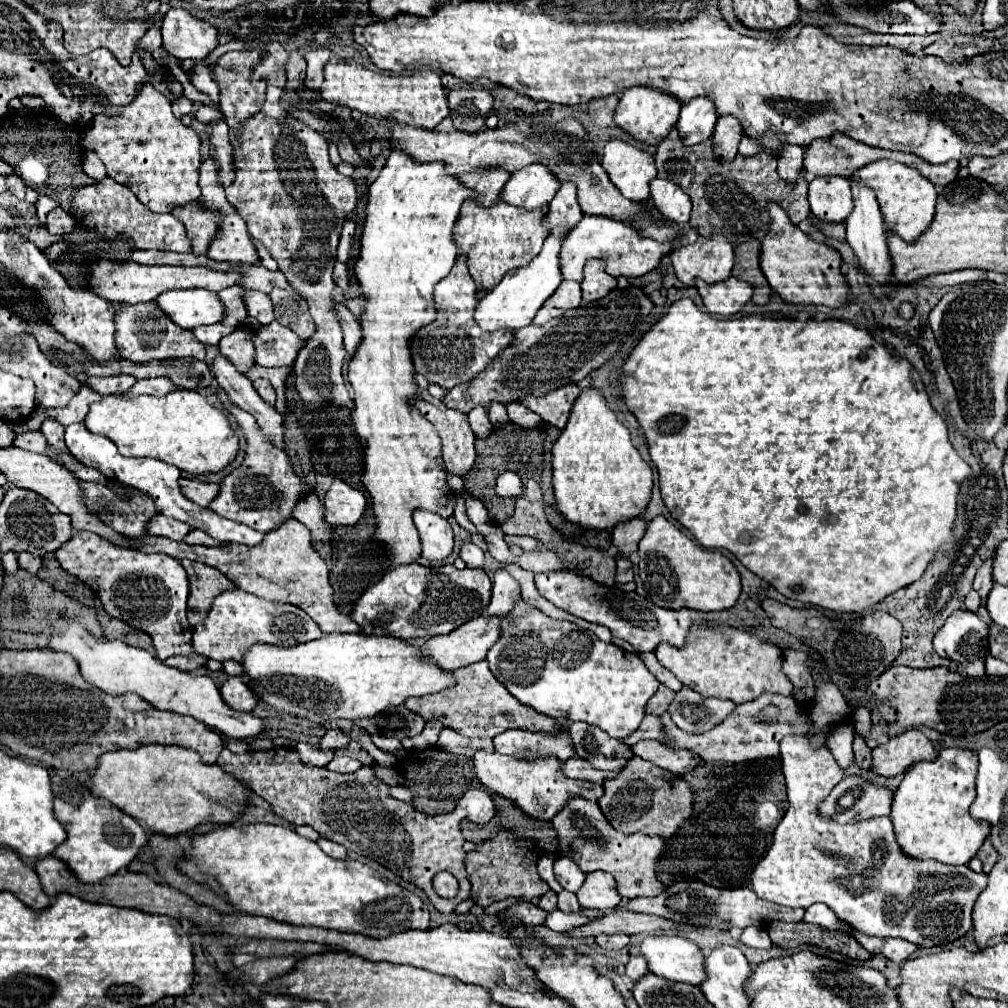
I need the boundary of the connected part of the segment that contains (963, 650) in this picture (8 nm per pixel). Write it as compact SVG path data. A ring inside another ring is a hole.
M954 610L934 636L934 650L954 662L984 660L988 654L988 624L974 612Z

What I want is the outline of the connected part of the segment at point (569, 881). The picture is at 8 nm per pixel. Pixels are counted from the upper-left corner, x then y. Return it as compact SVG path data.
M562 854L554 858L554 874L564 890L578 890L586 880L586 874L578 868L578 864Z

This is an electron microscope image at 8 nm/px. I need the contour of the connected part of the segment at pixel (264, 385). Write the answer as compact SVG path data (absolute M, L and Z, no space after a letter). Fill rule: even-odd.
M254 380L252 382L254 384L254 388L256 388L256 392L268 402L268 404L276 404L276 392L274 392L274 388L272 388L272 384L268 382L268 380Z

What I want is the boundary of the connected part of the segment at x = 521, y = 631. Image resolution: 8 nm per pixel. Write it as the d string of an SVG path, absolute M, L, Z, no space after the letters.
M524 600L512 610L514 620L502 620L502 636L486 660L500 684L524 706L550 718L568 718L600 726L612 738L626 738L642 722L646 702L660 682L636 654L598 640L572 622L552 620Z

